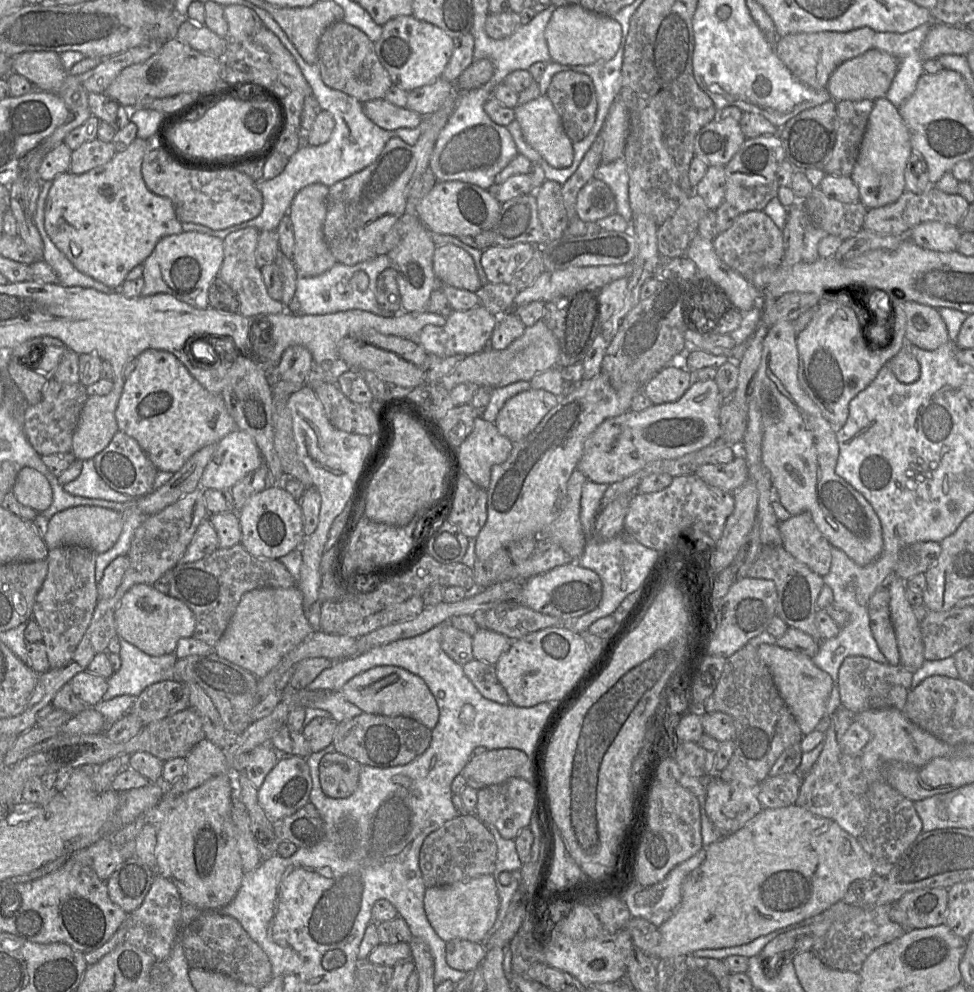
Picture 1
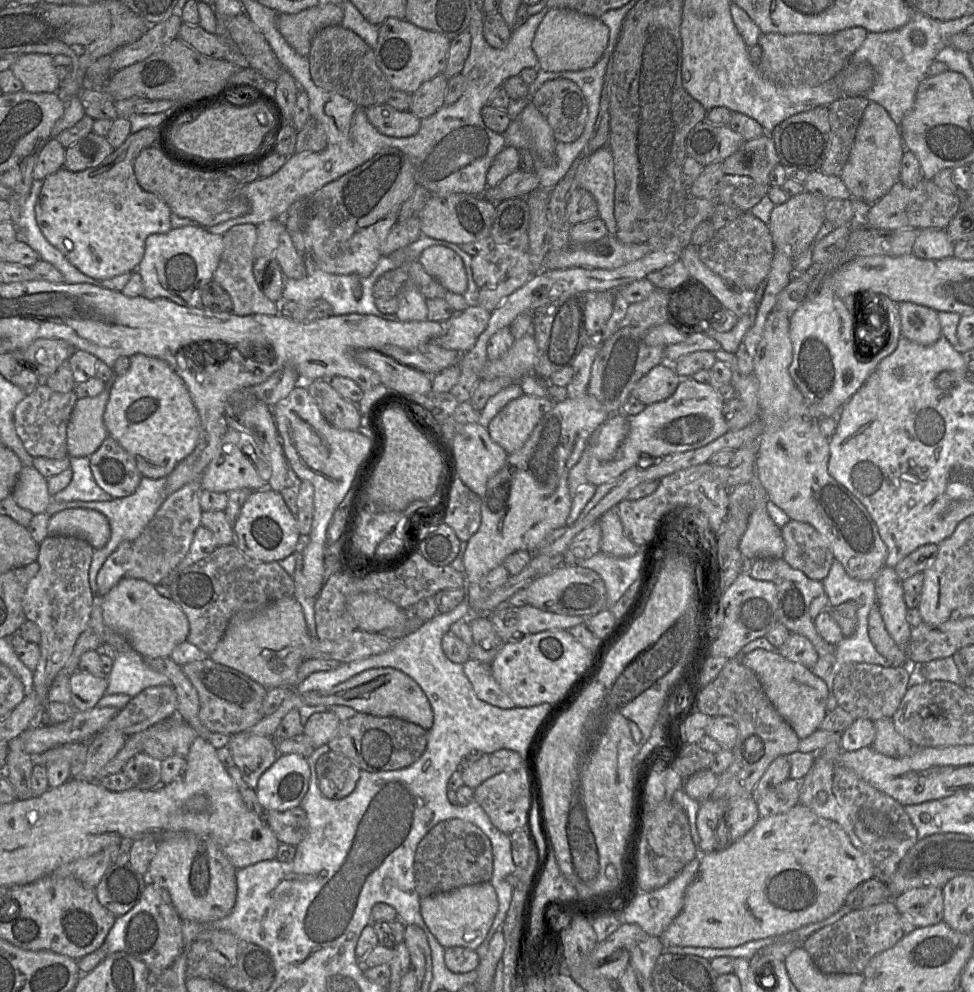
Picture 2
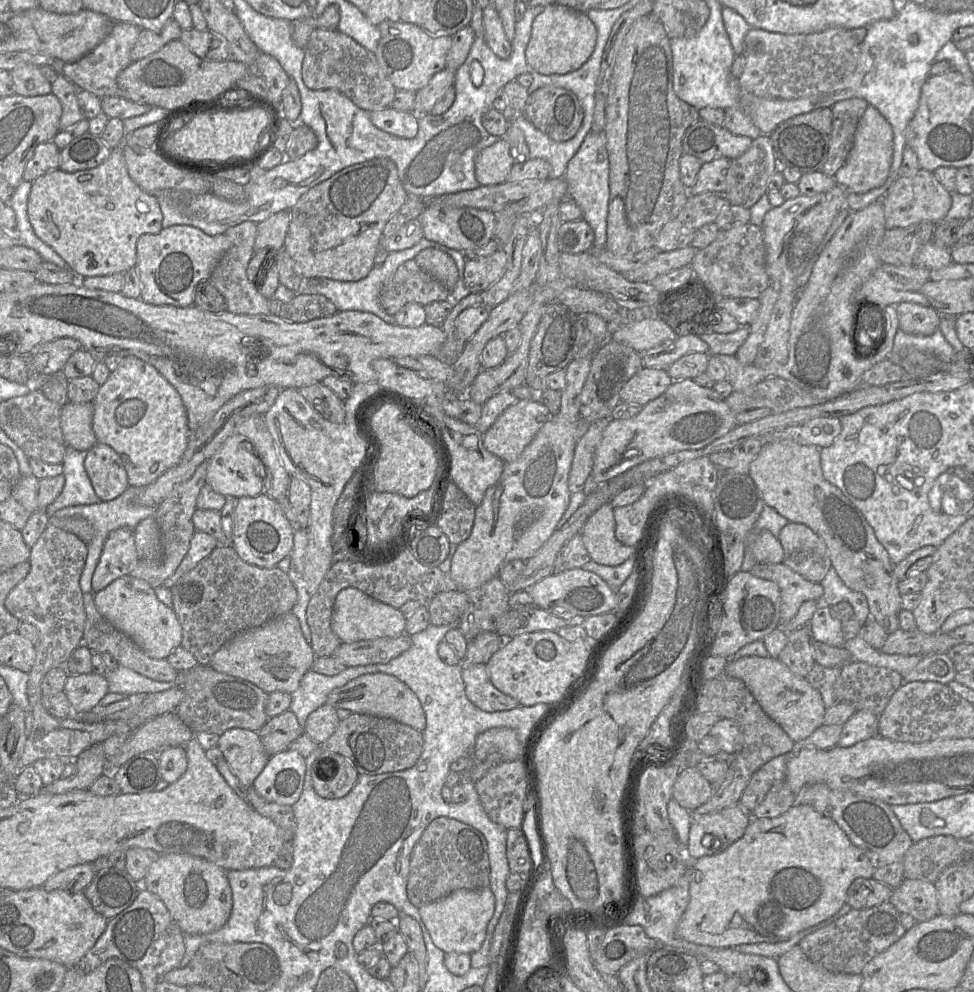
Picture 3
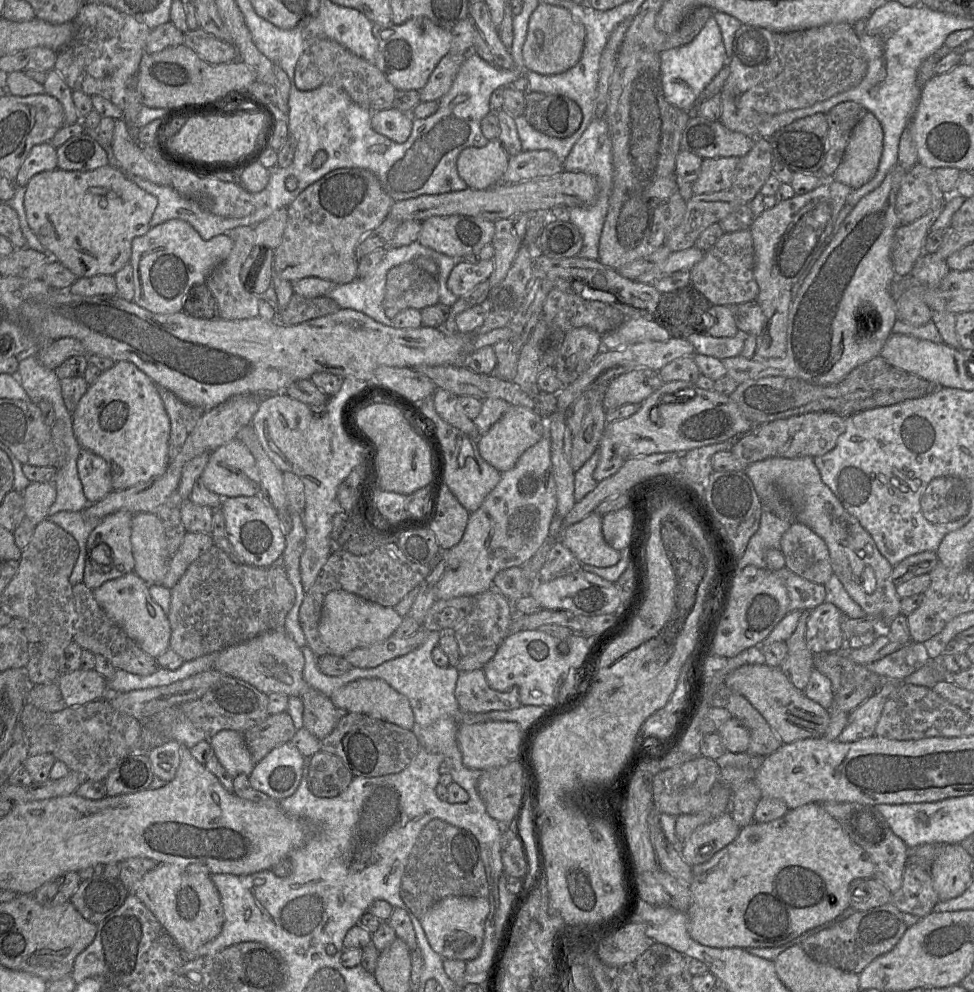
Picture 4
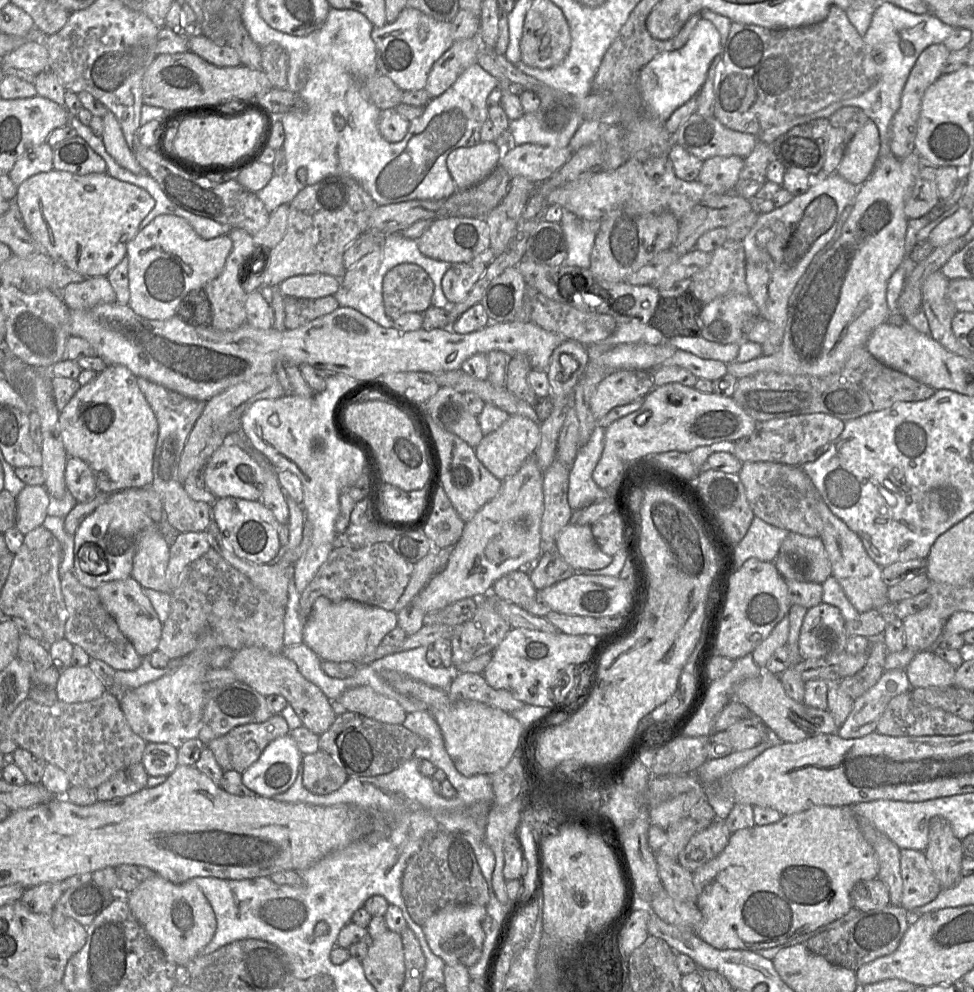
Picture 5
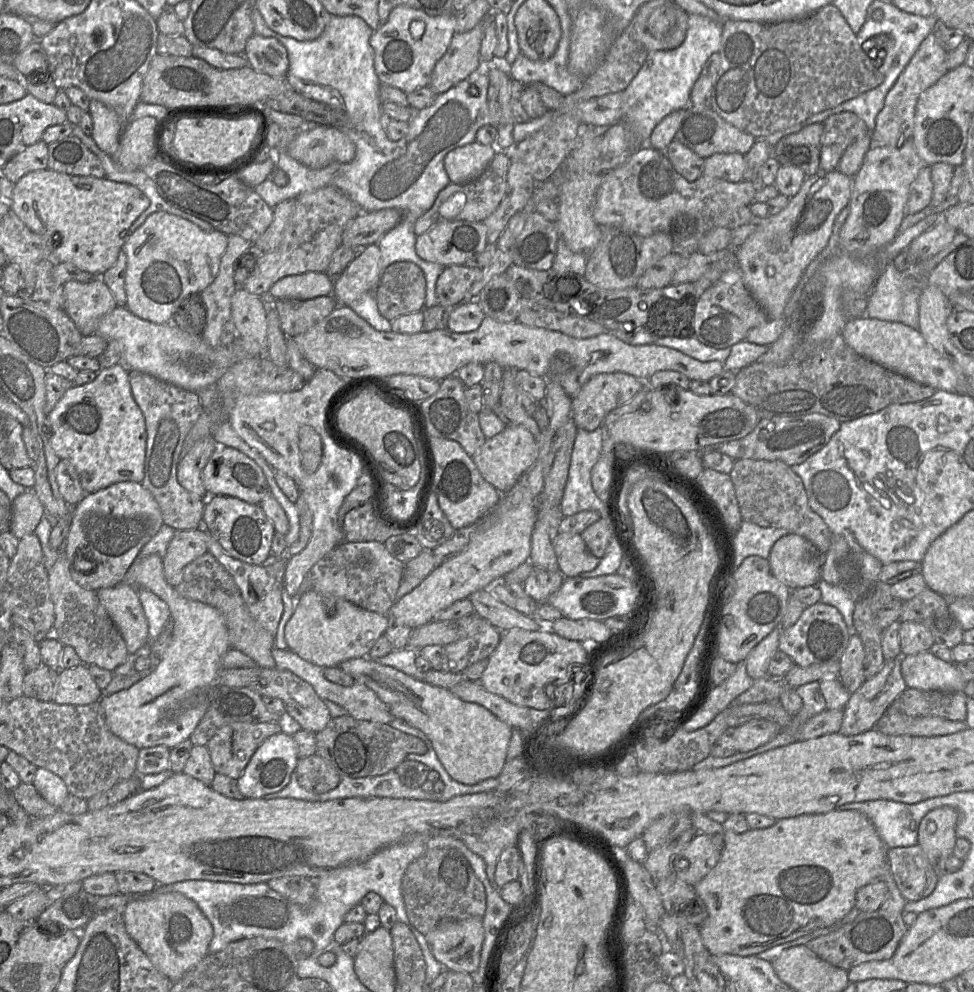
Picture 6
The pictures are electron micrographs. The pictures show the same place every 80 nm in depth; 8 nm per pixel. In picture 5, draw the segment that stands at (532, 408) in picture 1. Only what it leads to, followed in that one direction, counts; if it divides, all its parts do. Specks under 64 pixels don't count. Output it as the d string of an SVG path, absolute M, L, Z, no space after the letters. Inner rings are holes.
M510 415L498 429L483 437L475 448L475 454L489 472L504 481L517 473L525 461L535 454L540 438L540 422L520 415Z

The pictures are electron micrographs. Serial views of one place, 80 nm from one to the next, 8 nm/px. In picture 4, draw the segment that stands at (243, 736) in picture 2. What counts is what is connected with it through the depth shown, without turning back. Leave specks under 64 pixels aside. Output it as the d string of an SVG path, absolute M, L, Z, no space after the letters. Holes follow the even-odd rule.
M224 729L208 739L222 766L232 776L239 774L249 776L256 763L246 745L242 732Z

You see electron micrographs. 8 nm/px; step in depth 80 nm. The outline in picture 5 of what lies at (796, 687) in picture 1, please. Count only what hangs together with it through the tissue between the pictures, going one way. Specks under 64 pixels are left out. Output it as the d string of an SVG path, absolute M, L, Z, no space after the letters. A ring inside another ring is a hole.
M766 671L759 676L739 682L734 687L732 701L745 704L751 714L760 718L780 742L800 742L820 734L833 734L838 730L838 726L828 710L796 702L786 694L779 676Z

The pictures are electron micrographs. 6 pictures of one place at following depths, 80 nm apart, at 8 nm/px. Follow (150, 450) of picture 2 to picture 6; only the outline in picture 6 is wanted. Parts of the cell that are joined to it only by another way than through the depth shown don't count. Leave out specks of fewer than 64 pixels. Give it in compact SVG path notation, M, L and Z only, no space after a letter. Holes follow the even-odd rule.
M116 364L108 368L101 368L99 372L97 372L96 378L88 384L84 384L81 386L73 385L65 392L65 394L57 402L55 407L48 413L47 420L52 431L51 446L54 452L61 460L68 460L75 467L79 476L81 487L85 492L87 492L87 494L94 493L117 482L142 482L144 477L144 460L147 439L145 419L131 392L131 387L129 383L129 369L123 364Z

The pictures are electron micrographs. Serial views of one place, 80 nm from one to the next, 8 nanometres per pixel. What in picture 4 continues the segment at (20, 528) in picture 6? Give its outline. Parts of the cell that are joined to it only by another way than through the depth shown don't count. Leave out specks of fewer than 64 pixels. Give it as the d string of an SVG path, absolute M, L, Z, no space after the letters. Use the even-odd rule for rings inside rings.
M32 482L22 492L25 518L39 524L48 517L48 509L56 498L56 486L51 482Z

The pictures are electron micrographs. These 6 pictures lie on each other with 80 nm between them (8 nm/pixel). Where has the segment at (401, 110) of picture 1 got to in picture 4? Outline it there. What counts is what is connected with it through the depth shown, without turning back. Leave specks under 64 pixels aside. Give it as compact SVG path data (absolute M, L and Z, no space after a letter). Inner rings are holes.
M396 108L372 112L371 127L377 133L396 142L405 142L412 130L412 120Z

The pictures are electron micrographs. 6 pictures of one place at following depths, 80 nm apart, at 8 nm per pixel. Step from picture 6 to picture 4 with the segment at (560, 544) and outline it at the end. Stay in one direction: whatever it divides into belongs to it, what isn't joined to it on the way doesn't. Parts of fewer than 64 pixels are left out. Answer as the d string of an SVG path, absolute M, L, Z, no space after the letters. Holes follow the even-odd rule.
M592 513L562 531L560 542L582 563L598 568L616 565L620 551L612 548L602 533L602 516Z

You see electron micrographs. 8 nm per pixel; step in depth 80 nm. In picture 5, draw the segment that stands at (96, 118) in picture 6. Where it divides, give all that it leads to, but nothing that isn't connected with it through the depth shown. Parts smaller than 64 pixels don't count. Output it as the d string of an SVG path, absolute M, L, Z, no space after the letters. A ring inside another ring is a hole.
M108 111L103 117L104 130L101 136L106 151L122 167L135 174L143 173L144 170L129 148L119 121L115 115Z

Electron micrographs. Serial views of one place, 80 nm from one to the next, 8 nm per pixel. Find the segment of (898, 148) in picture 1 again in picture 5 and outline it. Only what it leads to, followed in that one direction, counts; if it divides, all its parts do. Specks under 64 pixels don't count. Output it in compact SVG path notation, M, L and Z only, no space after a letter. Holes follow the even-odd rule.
M868 119L848 143L836 173L855 186L862 185L873 171L879 150L878 128Z

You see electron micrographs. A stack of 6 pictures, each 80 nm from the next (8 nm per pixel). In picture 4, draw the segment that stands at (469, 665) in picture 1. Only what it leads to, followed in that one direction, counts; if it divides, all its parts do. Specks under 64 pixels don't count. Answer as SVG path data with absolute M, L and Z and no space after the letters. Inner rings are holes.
M483 669L460 672L455 688L455 697L464 713L509 711L522 706L517 687L508 692L492 689Z

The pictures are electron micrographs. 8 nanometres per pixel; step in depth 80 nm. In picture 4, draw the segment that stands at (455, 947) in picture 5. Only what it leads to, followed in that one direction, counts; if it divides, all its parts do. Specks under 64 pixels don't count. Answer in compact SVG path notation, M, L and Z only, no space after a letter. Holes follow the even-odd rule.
M449 896L434 904L421 919L422 928L431 948L443 959L470 961L482 947L484 924L490 911L487 897Z

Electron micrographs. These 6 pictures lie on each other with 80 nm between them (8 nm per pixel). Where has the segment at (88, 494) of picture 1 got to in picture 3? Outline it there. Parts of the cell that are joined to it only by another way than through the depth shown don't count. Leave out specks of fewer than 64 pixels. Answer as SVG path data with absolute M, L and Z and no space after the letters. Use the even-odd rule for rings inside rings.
M66 447L62 461L65 483L60 494L45 510L49 516L64 507L101 502L84 468L86 454L85 451Z

